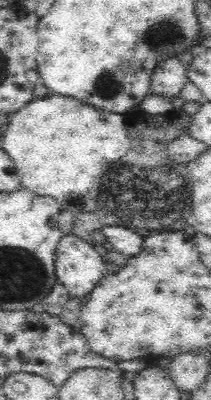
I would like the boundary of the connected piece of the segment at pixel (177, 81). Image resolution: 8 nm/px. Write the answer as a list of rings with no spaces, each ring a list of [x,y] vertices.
[[[164,57],[150,75],[150,92],[171,98],[179,96],[182,87],[188,81],[187,71],[177,57]]]

